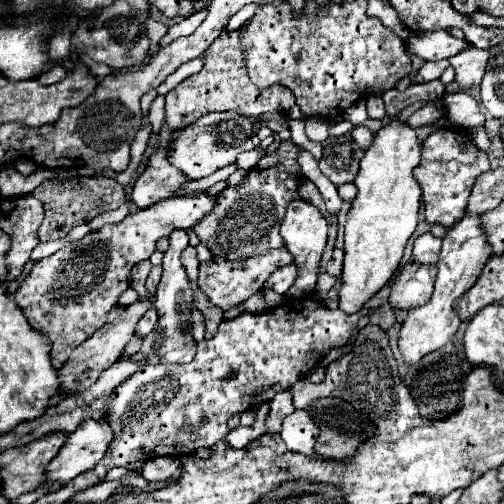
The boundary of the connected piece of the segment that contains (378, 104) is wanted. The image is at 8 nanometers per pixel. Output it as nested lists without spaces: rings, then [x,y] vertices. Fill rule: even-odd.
[[[381,96],[367,98],[367,112],[369,112],[369,118],[383,118],[385,116],[385,106],[383,106]]]

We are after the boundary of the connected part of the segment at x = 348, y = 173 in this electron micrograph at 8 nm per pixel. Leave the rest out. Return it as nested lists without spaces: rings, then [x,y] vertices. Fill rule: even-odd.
[[[329,142],[325,144],[319,170],[335,184],[353,182],[359,170],[359,162],[365,156],[365,150],[355,142]]]

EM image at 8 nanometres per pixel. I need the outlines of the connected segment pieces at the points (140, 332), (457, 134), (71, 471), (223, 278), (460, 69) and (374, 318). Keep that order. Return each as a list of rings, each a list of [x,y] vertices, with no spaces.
[[[149,310],[147,316],[145,316],[143,320],[139,320],[135,334],[137,334],[139,338],[145,338],[149,332],[155,330],[155,326],[157,326],[157,312],[155,312],[155,310]]]
[[[439,128],[431,132],[421,146],[421,164],[415,170],[415,178],[423,190],[427,222],[429,224],[437,222],[445,228],[457,224],[465,216],[467,198],[471,194],[475,180],[489,168],[491,166],[487,154],[473,144],[467,132],[453,128]]]
[[[85,420],[73,434],[67,436],[65,442],[67,444],[63,444],[59,454],[51,460],[49,468],[45,468],[47,482],[43,488],[49,488],[53,482],[65,486],[75,476],[95,468],[111,442],[109,424],[103,420]]]
[[[279,248],[279,250],[269,250],[267,254],[263,256],[253,256],[253,258],[247,258],[247,260],[237,260],[237,262],[229,262],[221,256],[213,256],[211,260],[207,262],[201,262],[199,264],[199,288],[201,292],[215,304],[219,306],[221,310],[229,310],[229,308],[235,308],[237,304],[245,302],[249,296],[253,296],[255,292],[261,290],[261,286],[265,284],[265,280],[281,266],[287,266],[291,264],[293,258],[289,256],[289,252],[285,248]]]
[[[473,44],[463,48],[457,56],[449,58],[449,64],[455,68],[455,82],[461,88],[471,88],[481,84],[485,68],[489,62],[489,50],[479,50]]]
[[[388,303],[382,306],[382,309],[376,309],[372,316],[363,316],[360,319],[361,328],[367,324],[375,324],[387,331],[395,323],[394,310]]]

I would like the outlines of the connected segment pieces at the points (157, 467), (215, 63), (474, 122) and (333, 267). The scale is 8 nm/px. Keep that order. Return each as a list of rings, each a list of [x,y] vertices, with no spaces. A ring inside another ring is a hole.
[[[156,457],[149,460],[149,464],[145,464],[141,476],[149,482],[169,480],[171,474],[174,474],[180,466],[180,457]]]
[[[223,32],[213,46],[205,52],[205,66],[199,74],[185,78],[175,90],[167,94],[167,126],[181,128],[193,124],[197,118],[211,114],[211,112],[225,112],[233,110],[243,116],[271,116],[271,114],[285,114],[295,104],[293,94],[287,88],[273,86],[267,90],[259,90],[247,76],[245,58],[241,56],[239,48],[239,32]]]
[[[459,90],[453,94],[443,94],[443,106],[445,106],[445,114],[447,120],[453,124],[459,124],[463,128],[475,128],[475,126],[483,126],[485,122],[485,114],[481,112],[479,102],[467,94],[467,90]]]
[[[335,248],[333,250],[333,258],[327,264],[327,274],[331,276],[341,276],[341,268],[343,268],[343,250]]]

